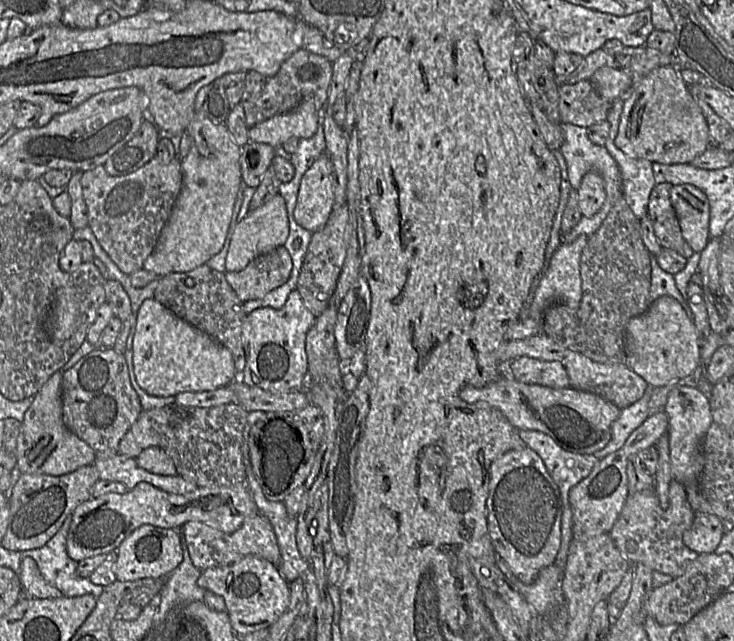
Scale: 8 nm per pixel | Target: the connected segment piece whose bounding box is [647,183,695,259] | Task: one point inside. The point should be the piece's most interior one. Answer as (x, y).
(660, 211)

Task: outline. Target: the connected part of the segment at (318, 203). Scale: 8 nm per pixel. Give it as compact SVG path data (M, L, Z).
M326 153L304 173L298 191L293 218L311 232L324 227L333 210L334 169Z

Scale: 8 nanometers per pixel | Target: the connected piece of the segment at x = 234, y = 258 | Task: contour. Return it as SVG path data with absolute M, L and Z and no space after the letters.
M277 193L236 224L229 240L225 262L226 270L228 272L241 271L259 255L283 246L289 236L289 225L289 213L285 199Z

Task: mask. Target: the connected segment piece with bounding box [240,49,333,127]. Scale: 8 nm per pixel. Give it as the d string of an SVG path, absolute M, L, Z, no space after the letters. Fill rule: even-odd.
M299 49L286 59L274 76L247 71L244 80L245 89L240 102L244 110L246 124L252 127L276 115L291 112L306 97L314 99L319 117L319 110L325 108L328 101L332 73L333 62L305 49Z

